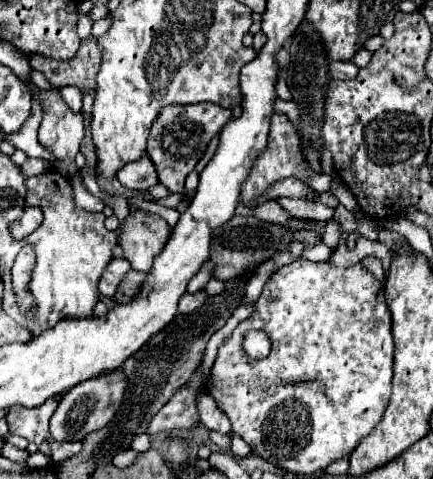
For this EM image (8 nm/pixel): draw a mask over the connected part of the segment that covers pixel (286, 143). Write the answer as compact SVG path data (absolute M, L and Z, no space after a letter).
M275 112L273 118L271 118L271 130L269 130L267 148L261 152L261 158L257 158L257 162L253 164L253 170L249 170L249 174L247 174L247 178L245 178L243 186L241 186L243 204L253 208L253 200L259 194L263 194L275 180L281 180L281 178L287 178L287 176L297 176L297 179L308 182L320 194L327 192L333 178L336 178L336 175L333 177L333 175L309 172L307 170L307 164L305 164L301 152L299 152L299 138L297 138L295 126L291 124L291 120L285 114Z

